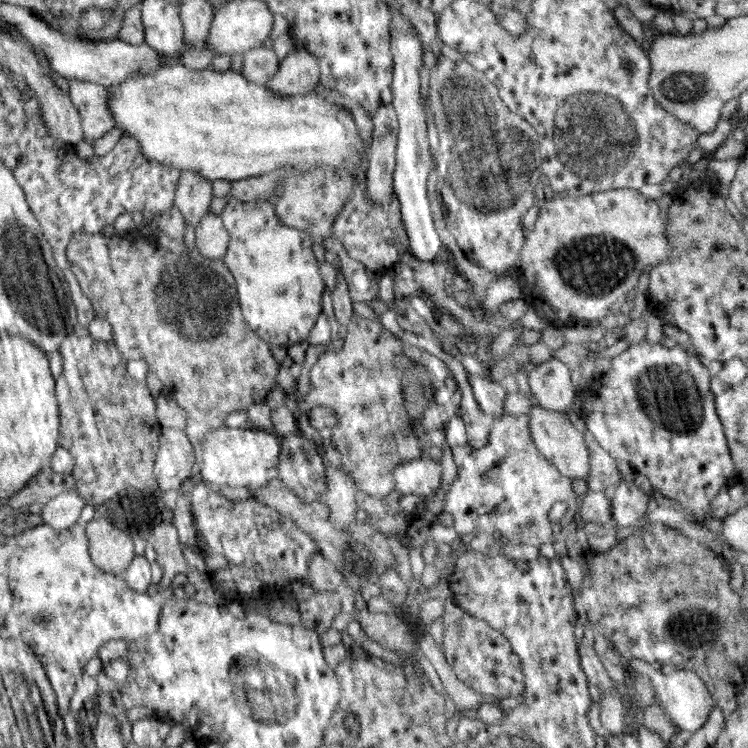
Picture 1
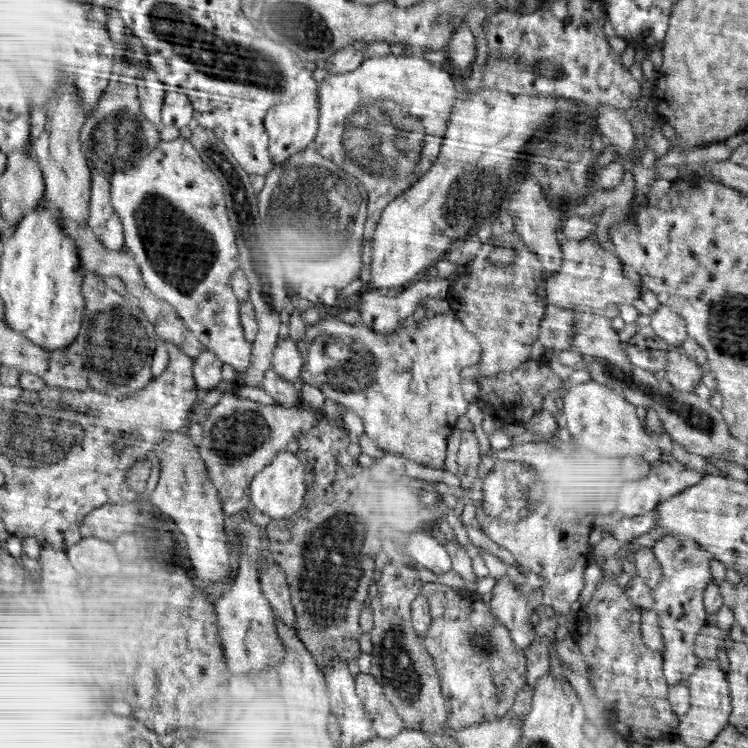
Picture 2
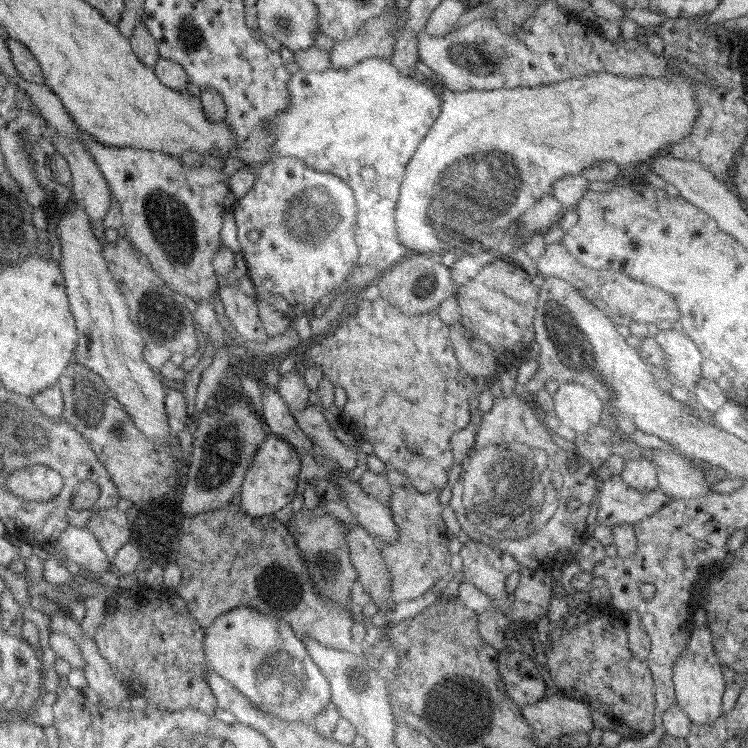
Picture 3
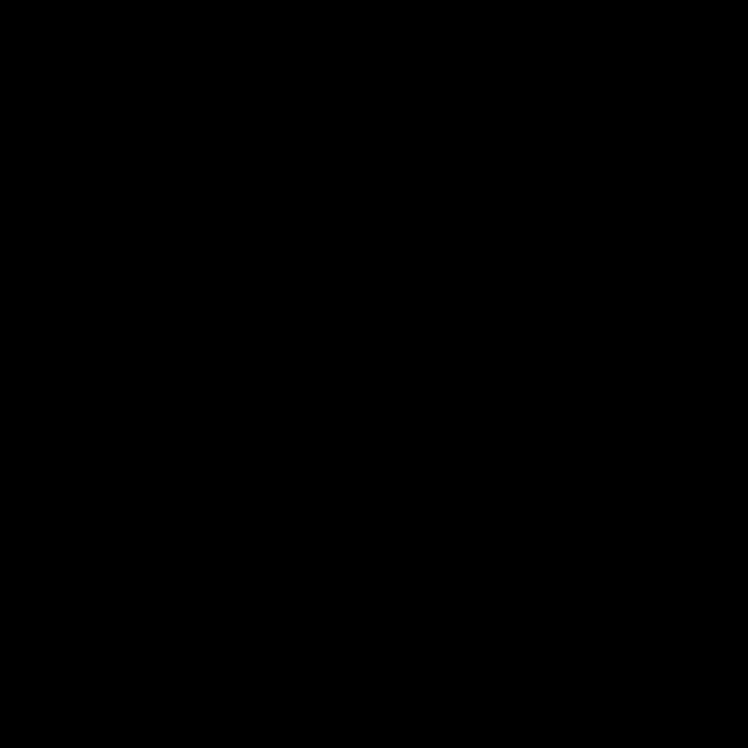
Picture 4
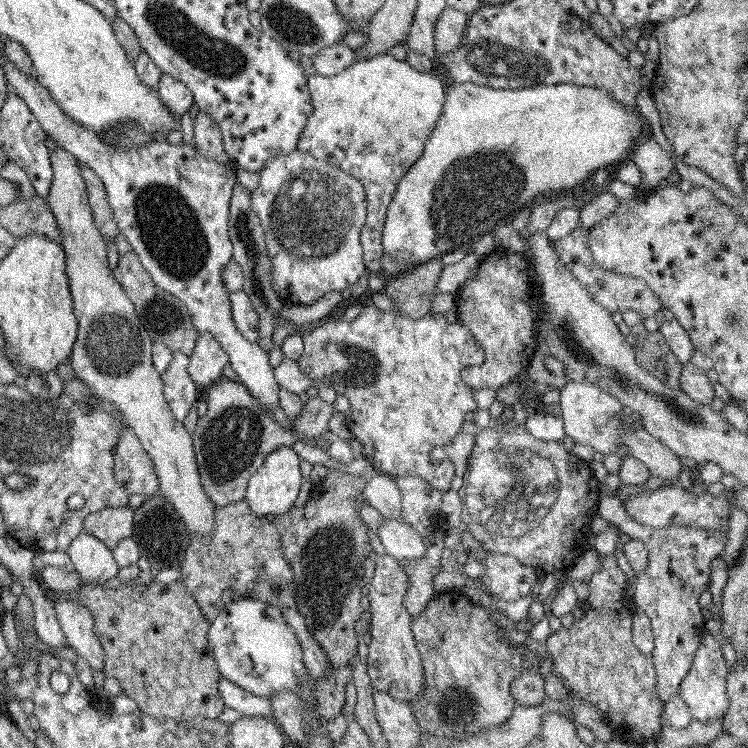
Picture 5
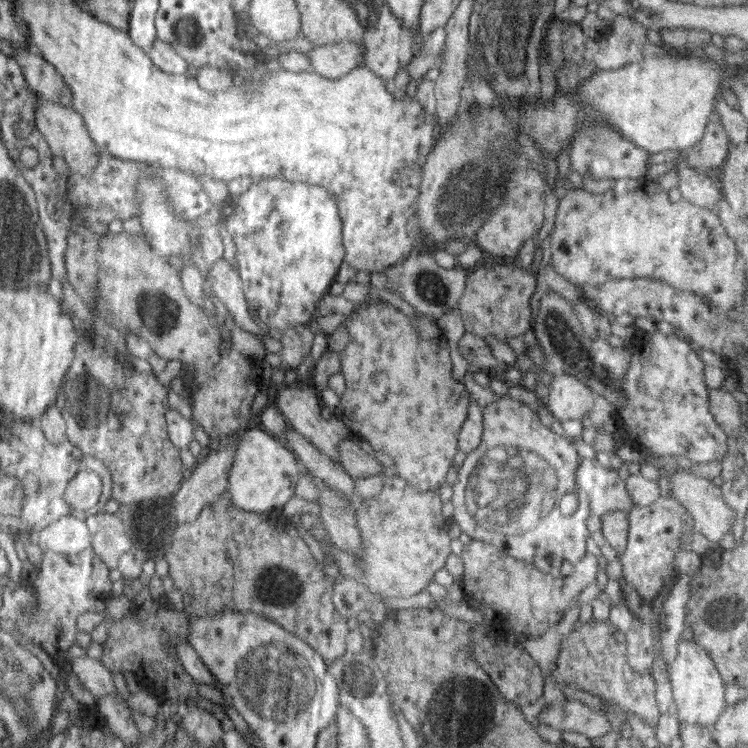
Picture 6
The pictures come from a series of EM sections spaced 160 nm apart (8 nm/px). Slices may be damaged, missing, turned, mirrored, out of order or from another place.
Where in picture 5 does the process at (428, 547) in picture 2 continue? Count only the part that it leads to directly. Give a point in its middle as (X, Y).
(400, 540)

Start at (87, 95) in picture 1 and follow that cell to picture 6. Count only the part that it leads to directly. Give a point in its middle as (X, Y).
(45, 81)

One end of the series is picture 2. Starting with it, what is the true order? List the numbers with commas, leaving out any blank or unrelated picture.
2, 5, 3, 6, 1

